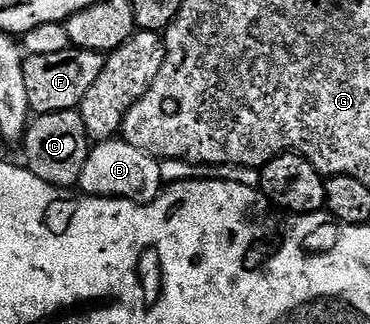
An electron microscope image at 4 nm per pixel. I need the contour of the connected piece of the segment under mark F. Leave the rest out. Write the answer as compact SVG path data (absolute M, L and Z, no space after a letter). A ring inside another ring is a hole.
M74 47L56 51L53 55L30 55L24 60L25 88L29 90L32 114L56 113L57 111L78 110L89 87L97 83L105 67L107 57L97 51L85 51Z

